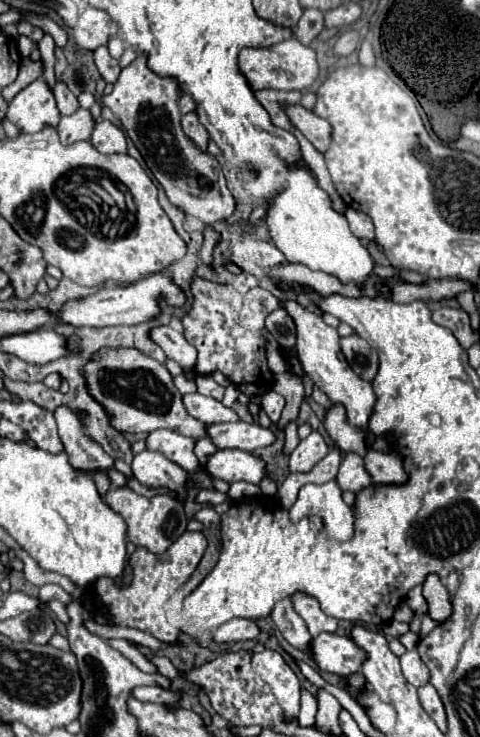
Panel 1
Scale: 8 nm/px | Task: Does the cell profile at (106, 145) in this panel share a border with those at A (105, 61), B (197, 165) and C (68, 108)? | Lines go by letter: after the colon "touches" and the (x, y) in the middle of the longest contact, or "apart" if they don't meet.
A: apart
B: touches (123, 130)
C: apart

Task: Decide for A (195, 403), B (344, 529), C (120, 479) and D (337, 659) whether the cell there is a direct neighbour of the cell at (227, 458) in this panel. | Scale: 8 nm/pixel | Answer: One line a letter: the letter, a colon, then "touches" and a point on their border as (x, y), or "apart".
A: apart
B: apart
C: apart
D: apart

